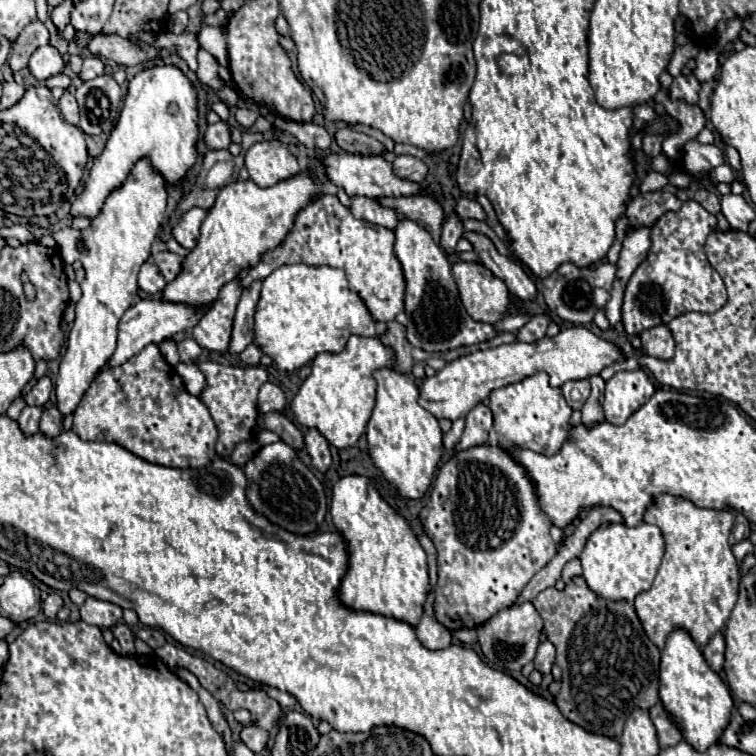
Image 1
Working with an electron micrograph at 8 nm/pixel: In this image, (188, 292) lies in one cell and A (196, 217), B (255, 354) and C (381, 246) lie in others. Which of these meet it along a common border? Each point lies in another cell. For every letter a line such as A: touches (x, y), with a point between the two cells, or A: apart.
A: touches (199, 231)
B: apart
C: touches (288, 231)

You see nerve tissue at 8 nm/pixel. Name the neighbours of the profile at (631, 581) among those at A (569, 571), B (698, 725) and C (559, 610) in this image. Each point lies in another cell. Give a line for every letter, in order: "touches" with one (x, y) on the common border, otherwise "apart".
A: touches (581, 566)
B: apart
C: touches (603, 596)

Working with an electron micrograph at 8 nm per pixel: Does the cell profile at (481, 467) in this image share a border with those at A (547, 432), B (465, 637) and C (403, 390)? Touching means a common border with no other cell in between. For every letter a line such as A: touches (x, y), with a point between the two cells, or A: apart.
A: touches (499, 447)
B: touches (464, 627)
C: touches (433, 478)

